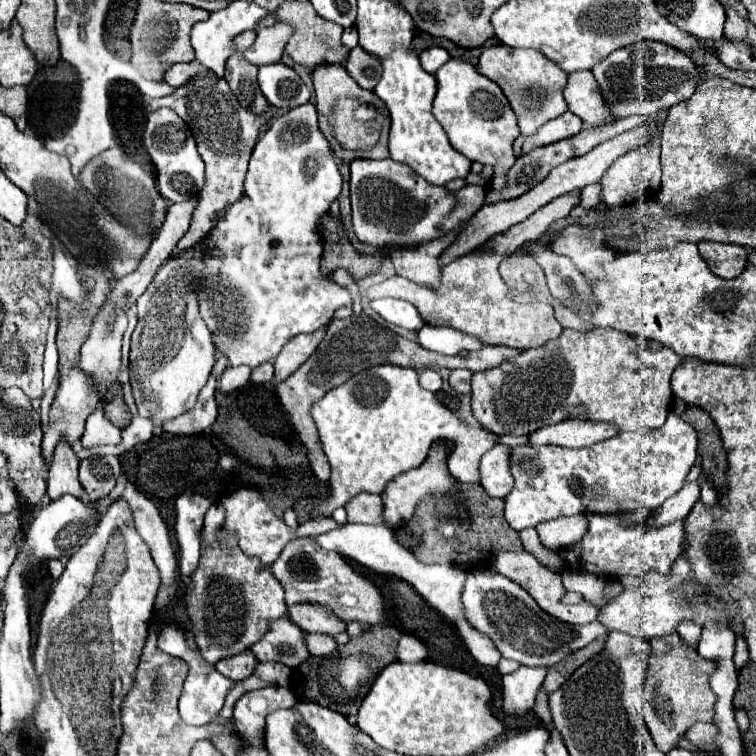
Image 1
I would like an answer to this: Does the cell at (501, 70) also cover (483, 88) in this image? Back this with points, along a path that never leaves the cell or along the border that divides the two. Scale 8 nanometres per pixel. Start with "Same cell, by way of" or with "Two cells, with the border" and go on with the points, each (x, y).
Two cells, with the border (476, 67), (478, 73), (491, 79), (502, 89), (514, 113), (517, 115), (521, 134)

